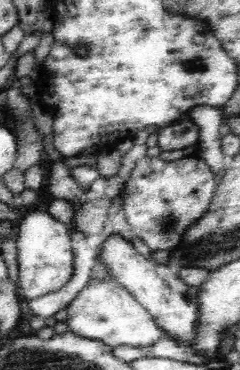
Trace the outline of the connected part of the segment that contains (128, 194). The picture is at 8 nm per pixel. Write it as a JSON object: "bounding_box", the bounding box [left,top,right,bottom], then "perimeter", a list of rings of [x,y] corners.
{"bounding_box":[122,155,216,251],"perimeter":[[[198,155],[171,162],[164,161],[158,156],[144,156],[138,159],[122,190],[125,216],[131,226],[132,234],[145,242],[151,251],[170,251],[182,240],[182,234],[186,232],[186,228],[190,228],[190,224],[194,224],[206,212],[216,184],[216,176],[212,169]]]}

